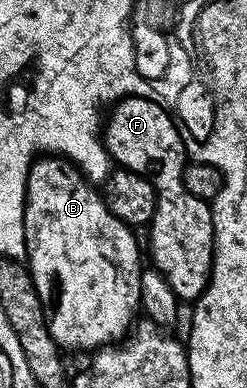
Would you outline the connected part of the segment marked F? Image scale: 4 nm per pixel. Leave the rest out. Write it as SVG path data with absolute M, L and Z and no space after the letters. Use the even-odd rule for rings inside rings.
M130 96L122 98L108 111L107 121L103 126L103 141L109 149L109 157L118 167L134 170L152 182L157 193L157 207L153 220L148 227L149 246L153 249L152 265L171 284L178 299L196 300L209 287L209 277L213 272L213 208L201 198L191 196L183 184L183 175L187 165L185 158L185 142L178 123L173 122L174 115L160 102L152 102L150 98Z

